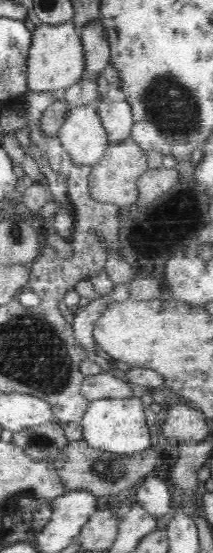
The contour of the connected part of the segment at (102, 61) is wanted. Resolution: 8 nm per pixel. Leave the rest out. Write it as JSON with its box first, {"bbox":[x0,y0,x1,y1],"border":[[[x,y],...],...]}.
{"bbox":[80,19,110,79],"border":[[[99,19],[89,22],[81,30],[80,39],[82,40],[86,63],[83,76],[92,76],[92,78],[97,79],[101,76],[104,68],[110,64],[110,46]]]}

